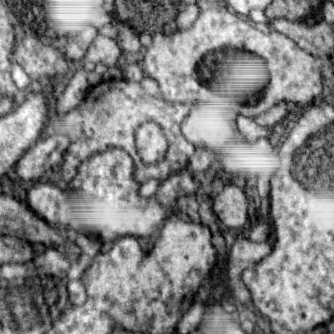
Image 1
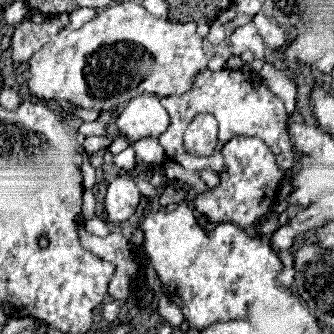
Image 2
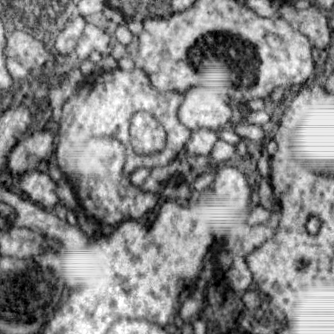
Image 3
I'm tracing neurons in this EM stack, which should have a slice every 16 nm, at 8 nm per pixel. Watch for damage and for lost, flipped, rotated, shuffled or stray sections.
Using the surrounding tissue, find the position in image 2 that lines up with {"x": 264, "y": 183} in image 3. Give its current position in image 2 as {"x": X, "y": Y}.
{"x": 88, "y": 195}

